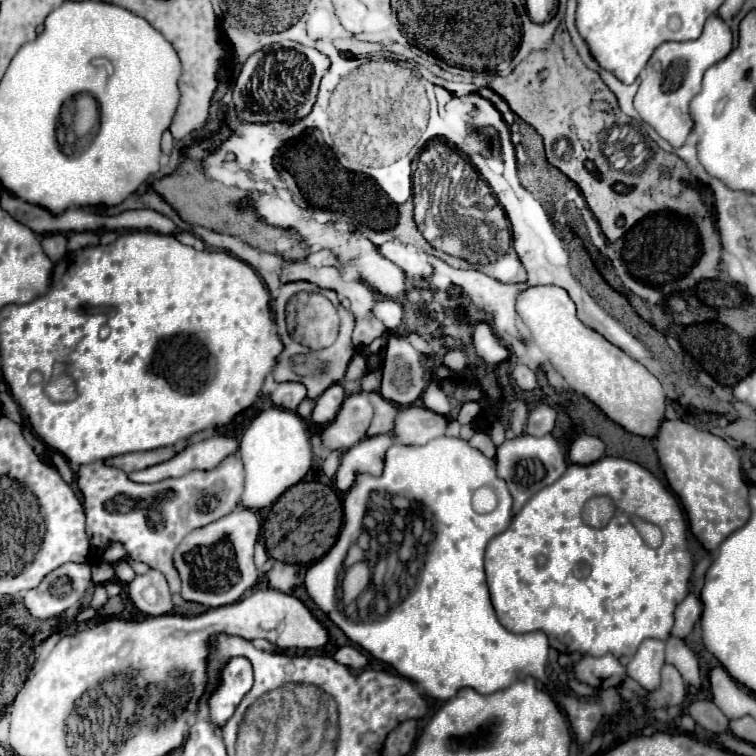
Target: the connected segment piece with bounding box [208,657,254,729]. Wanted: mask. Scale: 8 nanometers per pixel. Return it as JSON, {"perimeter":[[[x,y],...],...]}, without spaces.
{"perimeter":[[[230,657],[220,673],[220,683],[208,699],[210,725],[222,729],[226,721],[234,715],[242,697],[252,689],[252,663],[244,657]]]}

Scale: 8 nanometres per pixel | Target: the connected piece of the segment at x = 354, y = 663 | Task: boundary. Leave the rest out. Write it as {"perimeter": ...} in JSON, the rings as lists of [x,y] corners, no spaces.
{"perimeter":[[[346,645],[346,647],[338,649],[336,655],[334,655],[334,659],[336,659],[338,663],[350,667],[350,669],[362,669],[362,667],[368,665],[368,657],[366,657],[360,649],[356,649],[356,647],[352,647],[352,645]]]}

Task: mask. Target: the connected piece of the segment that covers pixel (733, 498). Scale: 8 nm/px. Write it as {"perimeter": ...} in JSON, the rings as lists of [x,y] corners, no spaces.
{"perimeter":[[[664,419],[658,433],[656,433],[656,453],[658,461],[664,469],[666,481],[670,489],[680,497],[684,511],[690,521],[690,531],[694,523],[694,535],[696,539],[708,549],[714,551],[732,531],[740,529],[748,517],[750,517],[750,507],[748,507],[748,485],[742,479],[742,469],[740,469],[740,457],[734,447],[730,447],[722,437],[712,435],[708,431],[700,431],[694,425],[682,421],[682,419]]]}

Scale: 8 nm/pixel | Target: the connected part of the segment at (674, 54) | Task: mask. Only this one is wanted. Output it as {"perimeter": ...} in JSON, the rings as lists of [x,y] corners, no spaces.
{"perimeter":[[[712,15],[706,21],[704,33],[700,39],[684,41],[684,43],[670,41],[670,43],[660,45],[650,57],[642,73],[642,81],[634,97],[634,109],[672,147],[682,147],[688,133],[692,131],[688,103],[700,91],[704,71],[716,65],[720,59],[724,59],[730,51],[732,51],[732,31],[718,15]]]}

